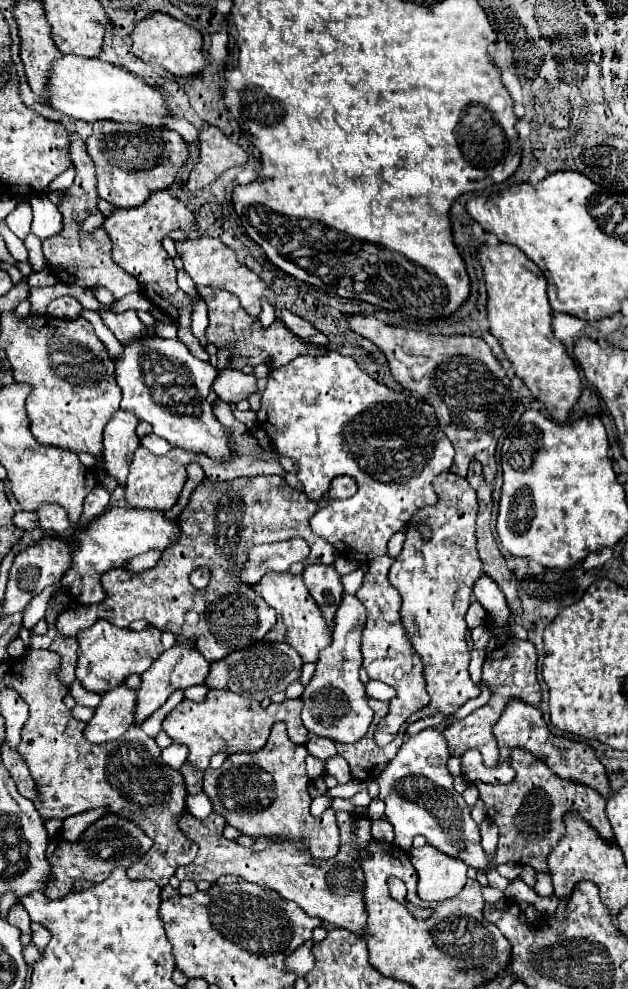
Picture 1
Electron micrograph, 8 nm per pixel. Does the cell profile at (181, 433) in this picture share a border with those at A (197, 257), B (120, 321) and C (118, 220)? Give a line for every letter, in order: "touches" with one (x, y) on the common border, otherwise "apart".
A: apart
B: touches (135, 336)
C: touches (190, 351)

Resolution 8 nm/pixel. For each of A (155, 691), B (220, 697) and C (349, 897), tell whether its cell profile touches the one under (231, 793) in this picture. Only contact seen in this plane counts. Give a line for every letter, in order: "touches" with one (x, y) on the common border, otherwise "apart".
A: apart
B: touches (268, 737)
C: touches (309, 850)

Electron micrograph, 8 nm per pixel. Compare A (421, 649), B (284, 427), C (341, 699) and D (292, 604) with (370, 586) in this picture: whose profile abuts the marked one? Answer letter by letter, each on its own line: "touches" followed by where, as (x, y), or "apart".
A: touches (407, 636)
B: touches (377, 556)
C: touches (363, 628)
D: apart

